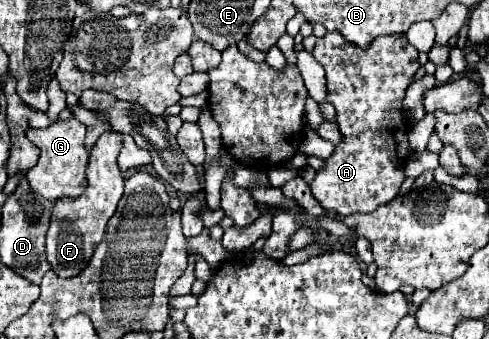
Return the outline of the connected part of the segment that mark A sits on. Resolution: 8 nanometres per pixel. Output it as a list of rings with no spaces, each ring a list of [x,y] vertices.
[[[328,31],[316,41],[312,51],[326,69],[328,101],[338,115],[338,129],[344,135],[342,147],[336,147],[326,167],[316,173],[310,189],[324,209],[336,209],[340,215],[374,213],[380,205],[392,201],[404,177],[404,163],[410,157],[402,117],[402,99],[418,71],[418,51],[410,47],[404,35],[376,37],[368,49],[354,47],[340,31]]]

